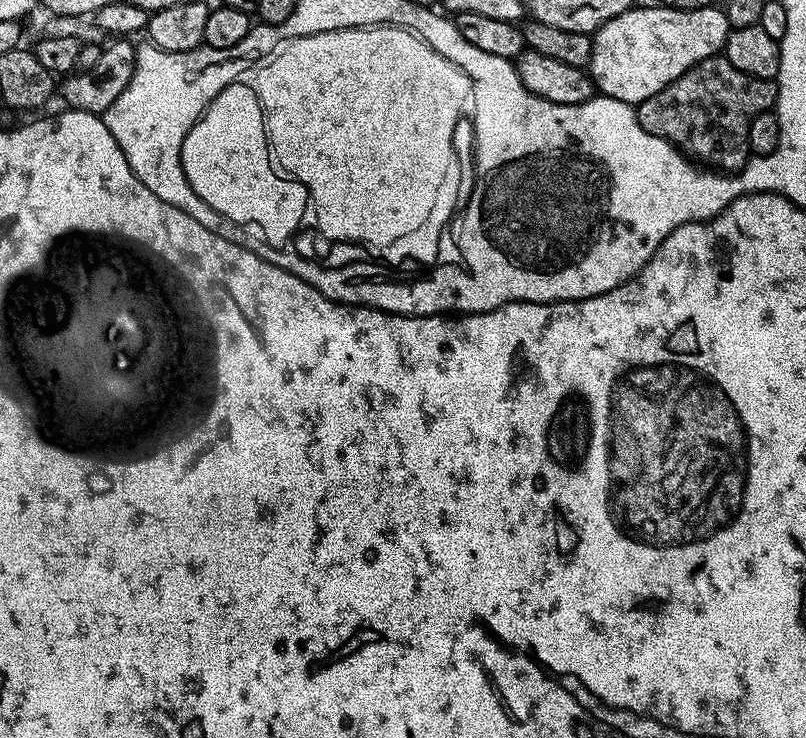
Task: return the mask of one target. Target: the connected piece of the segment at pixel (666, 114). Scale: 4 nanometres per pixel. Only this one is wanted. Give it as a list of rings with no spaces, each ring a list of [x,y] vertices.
[[[717,54],[698,62],[686,74],[658,90],[658,94],[650,94],[650,98],[635,105],[636,117],[642,130],[669,140],[695,163],[736,174],[750,159],[750,122],[758,114],[775,109],[777,91],[776,80],[742,74],[742,70],[730,66],[726,57]]]

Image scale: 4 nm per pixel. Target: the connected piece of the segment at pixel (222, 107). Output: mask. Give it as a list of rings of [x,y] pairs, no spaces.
[[[237,82],[226,86],[210,102],[210,106],[196,119],[186,138],[182,142],[182,166],[186,170],[186,178],[190,186],[194,186],[194,194],[202,198],[218,214],[235,224],[260,227],[259,233],[268,244],[283,248],[288,239],[300,228],[304,215],[309,215],[310,201],[306,186],[297,180],[285,178],[274,169],[268,144],[267,132],[264,129],[262,106],[256,97],[255,87],[251,83]]]

